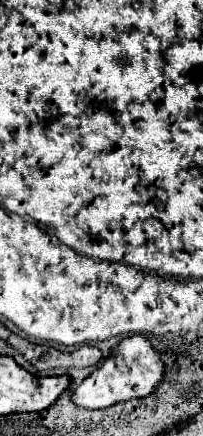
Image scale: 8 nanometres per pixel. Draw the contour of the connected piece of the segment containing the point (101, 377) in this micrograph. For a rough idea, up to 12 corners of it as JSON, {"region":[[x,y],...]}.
{"region":[[142,336],[124,338],[74,392],[80,408],[154,392],[164,362]]}

